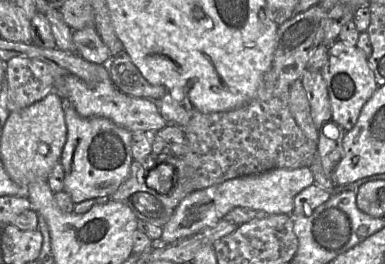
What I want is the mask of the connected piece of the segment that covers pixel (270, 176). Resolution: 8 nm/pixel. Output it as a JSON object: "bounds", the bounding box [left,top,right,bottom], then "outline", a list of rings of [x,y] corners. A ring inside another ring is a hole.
{"bounds":[160,167,314,244],"outline":[[[310,167],[277,168],[259,174],[236,177],[206,189],[195,190],[179,203],[169,221],[162,227],[160,241],[170,244],[204,228],[214,226],[236,207],[250,208],[269,215],[291,215],[295,196],[314,183],[314,175]]]}

